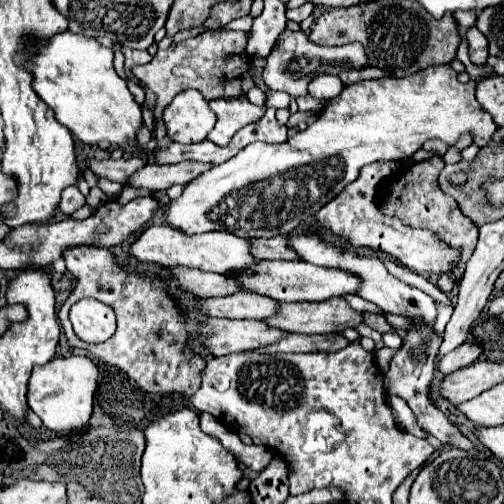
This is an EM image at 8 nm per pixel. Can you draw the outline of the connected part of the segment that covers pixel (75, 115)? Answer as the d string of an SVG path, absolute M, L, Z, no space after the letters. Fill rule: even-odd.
M64 32L56 34L34 58L18 54L16 64L34 72L34 90L80 144L96 146L108 140L112 146L124 150L136 144L138 130L142 128L142 106L134 100L126 82L116 74L112 58L114 52L98 44L98 40Z

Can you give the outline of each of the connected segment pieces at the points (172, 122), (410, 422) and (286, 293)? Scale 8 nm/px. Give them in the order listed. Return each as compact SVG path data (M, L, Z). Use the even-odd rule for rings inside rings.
M184 90L164 110L168 136L180 144L202 142L216 124L216 114L198 90Z
M390 394L388 396L388 406L390 406L390 410L392 410L392 414L394 414L394 418L396 418L396 422L398 422L398 426L402 430L406 430L406 432L410 432L410 434L414 434L418 438L426 438L426 432L420 430L420 426L414 420L412 410L408 408L408 404L400 396Z
M262 260L252 270L238 274L238 280L242 286L248 286L248 290L270 296L278 302L324 302L328 298L356 294L360 290L360 276L338 268L314 266L308 262Z

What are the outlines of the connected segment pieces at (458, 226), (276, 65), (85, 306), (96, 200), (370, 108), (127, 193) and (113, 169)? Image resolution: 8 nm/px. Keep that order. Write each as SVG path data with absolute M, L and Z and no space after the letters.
M434 156L434 158L428 158L424 162L414 162L406 170L400 170L398 174L390 176L388 178L388 190L384 192L384 196L380 200L380 210L384 214L388 214L388 216L398 216L406 226L432 230L432 234L438 234L438 238L444 244L460 250L456 268L452 272L448 272L448 274L441 274L437 281L437 286L443 292L449 293L454 288L454 282L462 276L464 264L468 262L468 258L472 256L472 250L476 248L478 228L474 226L472 220L468 220L460 212L458 202L452 196L448 196L448 194L444 194L440 190L438 174L440 174L442 168L444 168L444 160L440 156Z
M284 30L280 38L276 40L274 50L266 58L266 68L262 72L262 80L270 90L284 90L292 96L304 96L306 86L320 74L342 74L348 70L362 70L368 66L364 48L358 46L358 42L346 44L346 46L336 46L336 48L324 48L318 44L312 44L302 32L292 32Z
M94 298L76 302L70 310L70 320L74 332L84 342L104 342L116 332L116 314L112 306L104 306L104 302L96 302Z
M92 188L90 190L90 194L86 196L86 204L90 206L90 208L98 208L102 202L106 202L108 198L106 198L106 194L100 190L100 188Z
M448 64L428 66L406 78L380 78L380 80L362 80L350 86L344 86L338 98L322 112L320 120L310 124L298 136L288 138L288 142L268 146L254 142L240 150L234 158L224 164L214 166L212 170L198 176L190 182L178 200L172 200L166 210L166 220L172 228L178 228L186 234L200 234L210 230L222 230L236 234L240 238L274 238L294 232L308 216L314 216L324 204L328 204L336 194L342 192L346 184L358 178L360 168L378 160L408 160L426 140L442 140L448 146L454 146L464 134L472 136L472 142L478 148L488 146L494 138L498 126L492 122L492 116L476 102L474 80L468 84L458 82L458 72Z
M132 186L124 187L118 200L119 204L127 204L132 198L136 196L148 196L152 194L152 190L140 190L140 188L132 188Z
M134 156L130 160L88 160L90 164L90 170L100 176L100 178L110 178L112 182L120 182L122 186L128 186L128 178L140 170L144 164L146 164L146 158L142 156Z

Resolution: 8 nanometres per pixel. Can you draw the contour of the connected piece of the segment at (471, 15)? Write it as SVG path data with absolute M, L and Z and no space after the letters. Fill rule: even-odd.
M456 12L454 18L456 18L460 30L466 30L476 24L476 12Z

